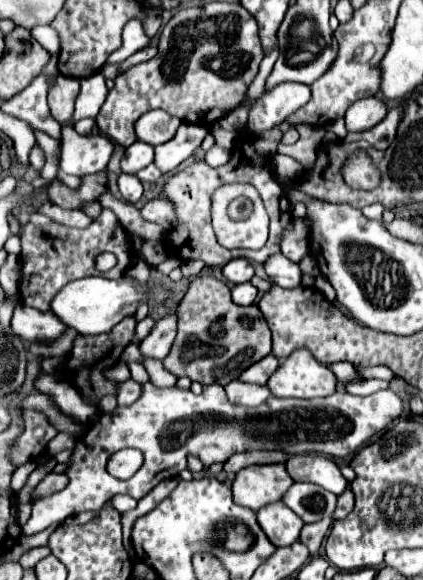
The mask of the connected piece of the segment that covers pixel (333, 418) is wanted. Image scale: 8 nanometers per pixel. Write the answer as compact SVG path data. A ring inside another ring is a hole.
M152 382L142 384L140 398L130 406L118 406L112 412L100 414L100 418L86 426L86 432L78 438L76 448L70 456L70 464L64 470L68 476L68 486L44 500L36 500L32 508L30 520L22 526L22 534L30 536L36 532L42 532L44 528L52 524L62 524L68 516L74 516L78 512L94 510L96 516L100 514L104 502L108 502L116 494L128 494L140 500L146 496L154 486L158 486L162 480L168 480L172 476L178 476L182 470L188 468L188 456L196 456L202 460L204 468L210 468L212 464L220 462L224 464L232 454L236 452L248 452L248 450L282 450L288 454L326 454L334 458L346 458L350 454L356 454L372 436L378 432L384 432L386 426L400 418L404 412L404 402L392 392L392 390L380 390L370 396L352 396L348 392L334 392L326 398L312 398L312 400L298 400L298 398L274 398L270 396L266 404L260 408L244 408L230 404L226 398L226 392L220 384L206 386L200 396L192 394L184 388L156 388ZM126 446L134 446L142 450L144 464L142 468L130 478L130 480L118 480L110 476L104 470L106 460L116 450L122 450Z

